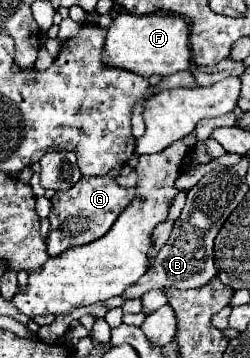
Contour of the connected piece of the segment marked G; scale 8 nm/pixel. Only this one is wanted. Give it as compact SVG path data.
M83 176L77 186L57 192L51 200L51 230L45 238L49 256L59 256L69 248L89 244L101 238L117 220L117 216L125 210L125 206L133 200L135 188L123 188L117 184L113 176Z

